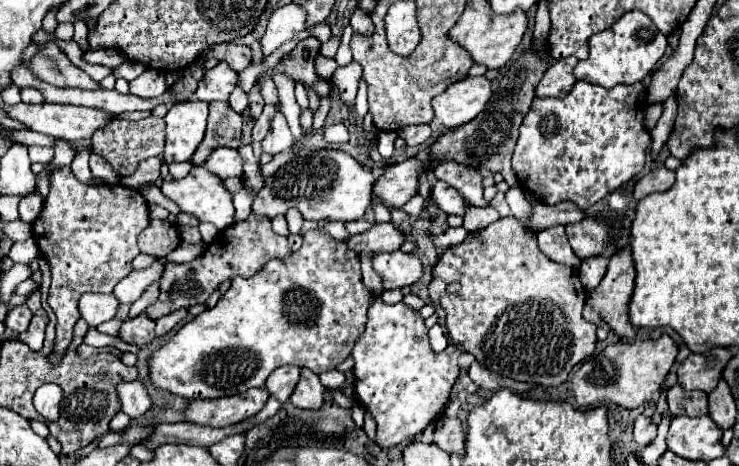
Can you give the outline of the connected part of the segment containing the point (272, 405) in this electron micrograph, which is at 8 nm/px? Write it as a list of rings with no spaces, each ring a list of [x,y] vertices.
[[[269,398],[269,402],[265,404],[263,412],[259,412],[259,416],[239,422],[237,426],[227,426],[227,428],[209,428],[209,426],[197,426],[197,424],[189,424],[189,422],[179,422],[179,424],[157,424],[153,426],[153,432],[149,436],[149,442],[141,442],[141,446],[155,450],[161,444],[189,444],[189,446],[203,446],[209,448],[211,444],[219,442],[221,438],[229,436],[229,434],[241,434],[247,428],[263,422],[265,418],[273,416],[277,412],[281,404],[275,398]]]

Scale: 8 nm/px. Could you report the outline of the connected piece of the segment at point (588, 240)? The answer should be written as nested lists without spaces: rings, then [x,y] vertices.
[[[601,210],[567,226],[567,236],[577,258],[611,258],[623,250],[631,238],[631,220],[623,212]]]

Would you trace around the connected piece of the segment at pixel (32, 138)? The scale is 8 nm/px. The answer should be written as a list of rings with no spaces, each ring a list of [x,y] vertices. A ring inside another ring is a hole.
[[[1,128],[1,132],[7,134],[9,140],[15,140],[15,142],[21,142],[21,144],[27,144],[27,146],[33,146],[33,144],[39,144],[39,146],[53,146],[53,140],[51,136],[45,136],[45,134],[39,134],[39,132],[33,132],[33,130],[11,130],[11,128]]]

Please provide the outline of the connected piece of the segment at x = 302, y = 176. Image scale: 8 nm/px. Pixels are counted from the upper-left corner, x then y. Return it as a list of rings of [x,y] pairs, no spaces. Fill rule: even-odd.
[[[323,148],[303,158],[303,168],[277,170],[267,186],[257,194],[253,212],[257,216],[275,218],[295,206],[307,220],[359,220],[371,204],[371,188],[375,178],[353,156],[339,148]]]

